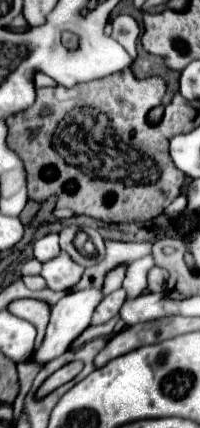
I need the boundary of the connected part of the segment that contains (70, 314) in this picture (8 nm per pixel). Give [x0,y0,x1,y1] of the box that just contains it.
[34,288,102,364]

